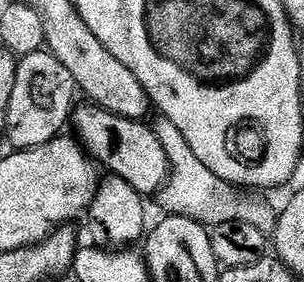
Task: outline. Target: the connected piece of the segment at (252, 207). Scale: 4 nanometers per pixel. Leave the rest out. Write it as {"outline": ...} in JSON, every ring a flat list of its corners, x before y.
{"outline":[[158,118,158,121,153,121,152,127,156,138,160,138,160,146,164,146,164,154,168,154,170,163,170,176,156,197,157,203,162,203,163,213,192,218,207,226,224,222,244,222,248,226,256,226,256,230,261,232,273,233,279,217,276,208,274,212,273,206,262,200,249,200,246,197,249,195,216,178,216,174,212,174,212,170,208,170,208,166,204,166,204,162,200,162,196,154,192,154,192,146,184,142,180,130,176,130,172,122]]}

